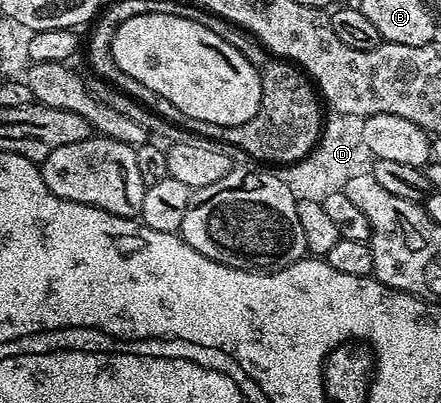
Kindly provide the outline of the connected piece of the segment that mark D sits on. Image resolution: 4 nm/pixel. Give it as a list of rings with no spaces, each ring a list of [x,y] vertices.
[[[329,114],[323,120],[320,137],[316,146],[283,172],[284,184],[290,189],[290,193],[299,201],[320,201],[330,197],[330,193],[343,191],[346,181],[350,177],[369,174],[372,166],[373,155],[366,145],[365,135],[362,134],[362,119],[359,115]]]

